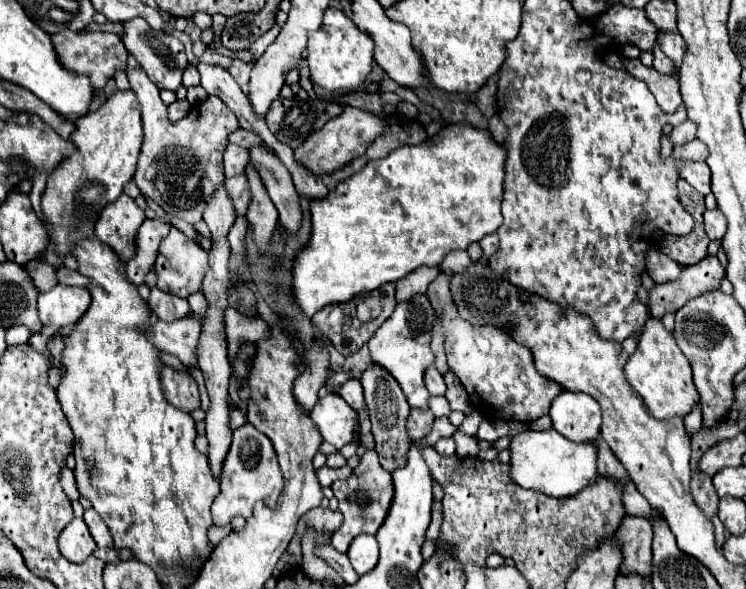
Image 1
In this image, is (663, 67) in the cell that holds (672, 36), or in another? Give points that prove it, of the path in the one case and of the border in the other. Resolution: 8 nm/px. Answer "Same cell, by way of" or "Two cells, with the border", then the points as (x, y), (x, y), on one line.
Two cells, with the border (658, 41), (660, 44), (660, 49), (662, 49), (662, 51), (676, 64), (676, 67), (678, 69)

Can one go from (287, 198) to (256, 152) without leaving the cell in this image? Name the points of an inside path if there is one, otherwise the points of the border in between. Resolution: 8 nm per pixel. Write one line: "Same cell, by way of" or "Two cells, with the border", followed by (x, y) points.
Same cell, by way of (285, 181)

